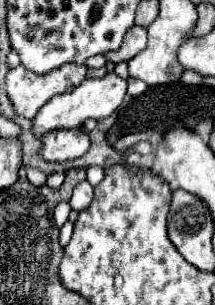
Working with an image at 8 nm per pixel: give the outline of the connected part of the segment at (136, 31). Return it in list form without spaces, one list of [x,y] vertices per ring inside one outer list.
[[[132,26],[130,32],[126,32],[124,42],[118,50],[106,52],[106,58],[112,60],[114,64],[118,62],[128,62],[132,56],[136,56],[138,52],[142,52],[146,48],[146,28],[142,26]]]

